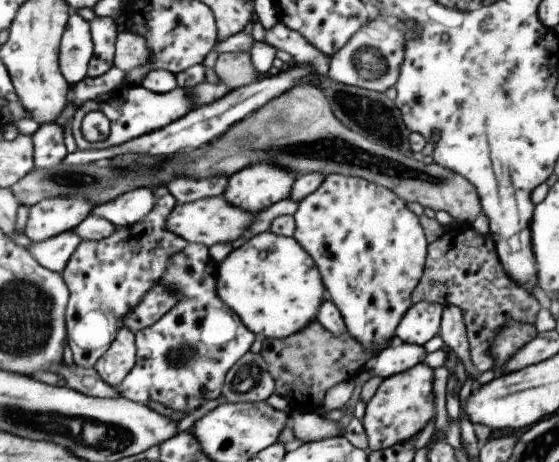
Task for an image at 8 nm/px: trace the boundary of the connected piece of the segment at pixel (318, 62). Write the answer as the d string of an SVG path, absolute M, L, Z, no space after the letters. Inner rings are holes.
M276 21L271 29L264 30L263 41L276 50L284 50L291 56L291 62L308 63L318 74L327 74L329 58L309 45L297 32L285 27L280 21Z

